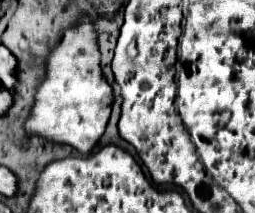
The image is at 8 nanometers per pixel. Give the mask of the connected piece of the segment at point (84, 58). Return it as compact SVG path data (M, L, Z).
M80 19L78 25L66 29L62 41L52 49L48 57L48 75L38 87L32 115L24 127L30 135L68 143L80 153L92 153L106 131L112 101L112 89L100 71L100 51L94 27L90 25L90 19Z

